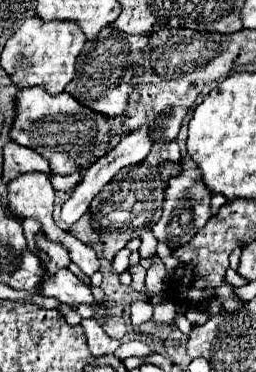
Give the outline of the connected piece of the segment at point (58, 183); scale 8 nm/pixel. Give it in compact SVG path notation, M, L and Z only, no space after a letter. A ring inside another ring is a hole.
M71 175L71 177L55 177L53 179L53 187L55 191L71 191L75 185L79 183L79 177L77 175Z

